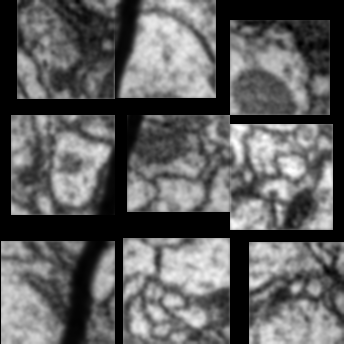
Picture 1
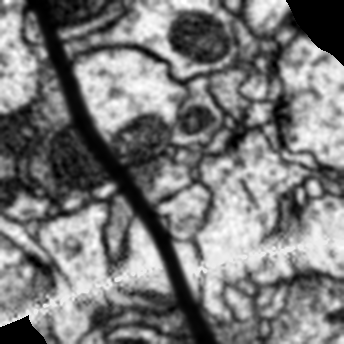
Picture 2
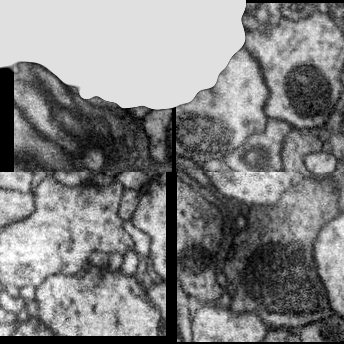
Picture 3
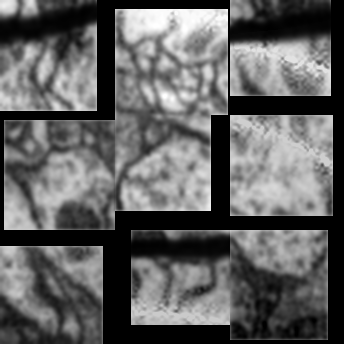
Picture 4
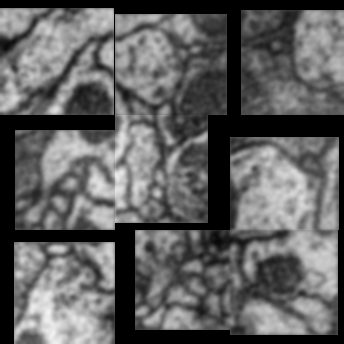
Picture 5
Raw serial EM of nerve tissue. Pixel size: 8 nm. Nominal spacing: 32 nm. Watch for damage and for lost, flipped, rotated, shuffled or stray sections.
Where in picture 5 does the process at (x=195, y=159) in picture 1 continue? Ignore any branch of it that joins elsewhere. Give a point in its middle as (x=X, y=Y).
(x=142, y=156)

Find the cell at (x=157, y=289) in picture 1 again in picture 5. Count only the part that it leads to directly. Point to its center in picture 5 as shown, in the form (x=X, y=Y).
(x=61, y=204)

